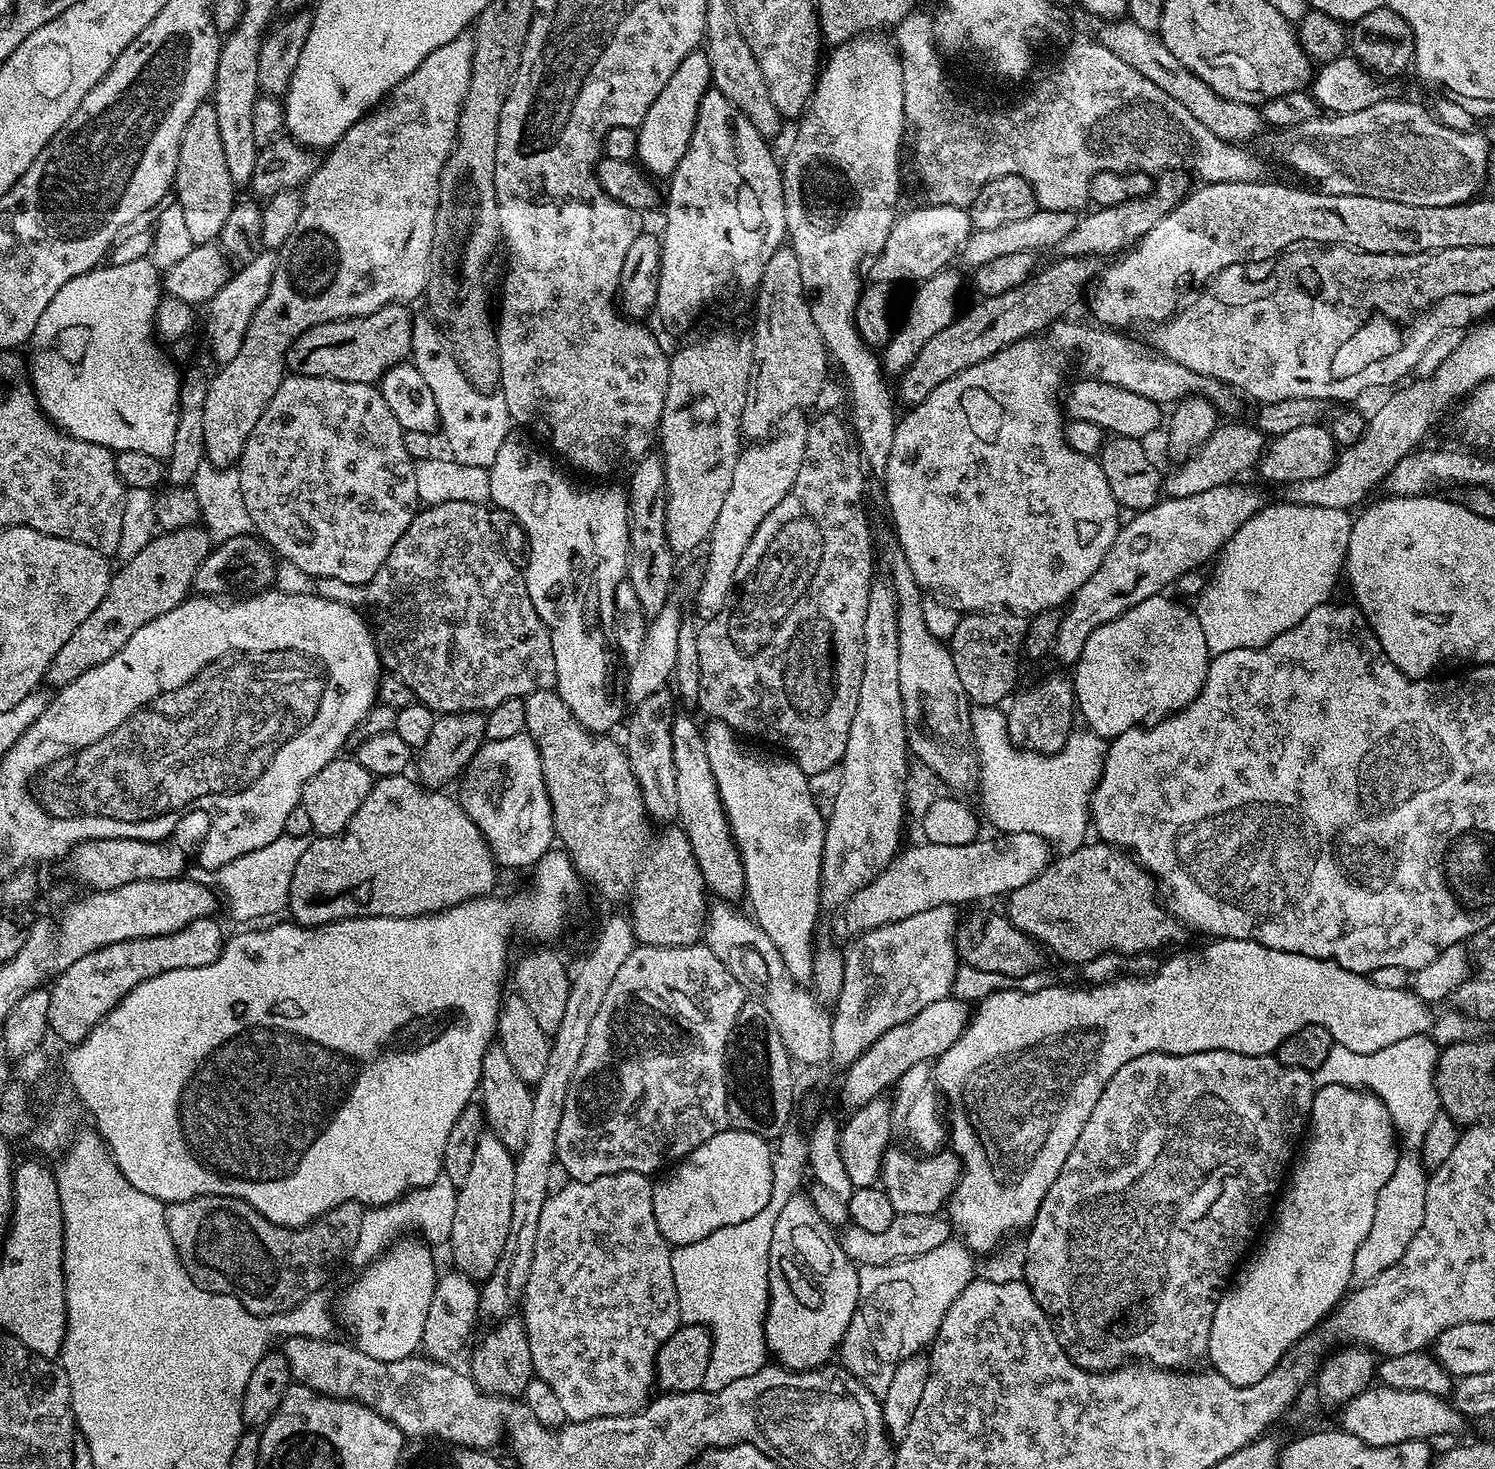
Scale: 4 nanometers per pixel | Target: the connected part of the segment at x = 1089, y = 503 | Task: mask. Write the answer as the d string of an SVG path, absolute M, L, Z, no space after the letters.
M1029 338L1009 344L996 353L991 360L970 366L960 376L952 376L942 386L934 389L920 404L911 409L908 417L901 419L896 426L894 446L882 474L884 496L888 499L888 508L892 511L892 520L896 523L896 536L900 539L900 548L906 557L913 577L921 589L937 588L945 592L957 609L969 612L990 612L1007 610L1017 614L1035 614L1046 612L1050 608L1060 608L1098 570L1102 558L1110 550L1117 532L1122 527L1122 509L1116 503L1102 474L1099 463L1091 455L1075 452L1065 440L1066 420L1062 408L1056 405L1056 391L1060 388L1060 372L1056 364L1048 360L1040 349L1039 339Z

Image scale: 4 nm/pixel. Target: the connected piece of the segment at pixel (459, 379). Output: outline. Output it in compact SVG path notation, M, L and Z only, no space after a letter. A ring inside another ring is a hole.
M417 315L412 322L410 360L415 364L418 374L426 378L426 386L430 386L430 394L434 394L442 433L444 432L445 438L448 439L448 448L452 451L451 459L462 467L491 469L498 450L510 436L508 432L510 417L504 397L496 394L489 398L478 390L474 390L474 386L470 386L458 362L454 362L444 336L436 327L436 321L431 315L423 315Z

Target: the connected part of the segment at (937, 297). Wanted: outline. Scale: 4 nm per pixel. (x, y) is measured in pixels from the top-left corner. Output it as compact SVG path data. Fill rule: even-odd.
M945 270L934 274L930 279L923 281L920 288L912 296L908 304L908 313L904 321L899 321L898 327L893 331L889 342L882 349L882 367L889 377L898 378L914 362L916 355L938 330L946 330L952 321L957 319L956 299L960 296L960 276L953 270Z

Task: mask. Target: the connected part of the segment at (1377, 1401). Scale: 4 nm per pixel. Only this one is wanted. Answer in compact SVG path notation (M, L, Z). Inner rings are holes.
M1372 1386L1343 1405L1340 1420L1343 1431L1363 1444L1390 1446L1407 1440L1431 1441L1431 1436L1444 1436L1460 1428L1461 1413L1447 1399L1425 1392L1407 1392L1397 1388Z

